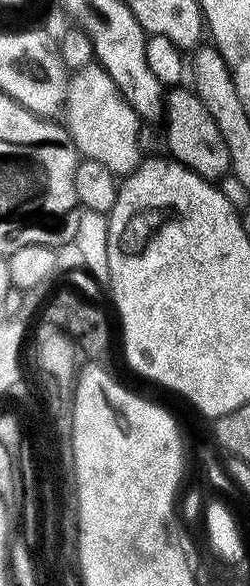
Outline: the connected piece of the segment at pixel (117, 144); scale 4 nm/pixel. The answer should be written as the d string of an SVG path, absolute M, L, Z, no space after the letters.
M100 65L80 68L70 78L67 126L78 152L88 160L105 164L119 177L133 172L143 161L141 126L143 120L125 100L115 81Z

